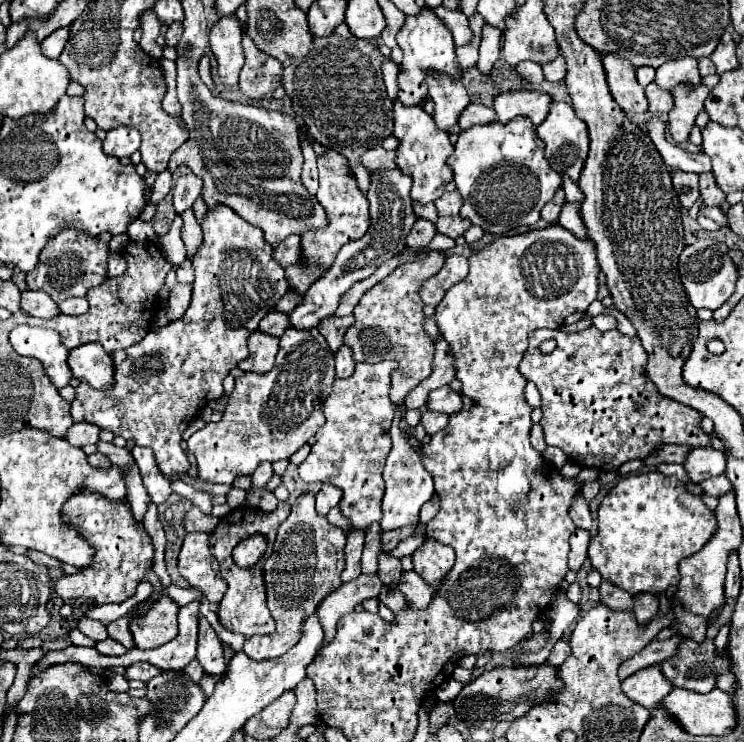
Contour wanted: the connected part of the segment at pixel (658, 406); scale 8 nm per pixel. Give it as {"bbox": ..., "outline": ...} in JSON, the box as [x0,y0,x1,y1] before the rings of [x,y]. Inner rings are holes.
{"bbox":[521,326,709,472],"outline":[[[589,326],[575,334],[559,330],[535,330],[529,334],[529,348],[521,360],[521,374],[535,382],[541,394],[541,426],[545,432],[545,442],[549,446],[559,446],[571,462],[597,468],[599,472],[617,470],[623,462],[633,458],[645,458],[663,444],[707,446],[709,436],[699,428],[703,416],[697,410],[659,394],[655,384],[645,374],[645,366],[647,354],[639,338],[623,336],[619,330],[601,332],[595,326]],[[549,338],[557,340],[557,348],[551,354],[543,354],[539,344]]]}

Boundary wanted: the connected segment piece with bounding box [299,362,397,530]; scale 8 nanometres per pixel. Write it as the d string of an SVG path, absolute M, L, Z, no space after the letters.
M377 362L377 364L359 364L355 374L345 380L335 380L329 398L323 404L325 426L315 434L315 444L311 446L311 454L299 466L299 476L305 482L331 482L333 486L343 490L341 510L343 516L351 520L351 528L369 528L373 522L381 520L381 498L383 498L383 478L381 470L385 468L385 458L389 454L389 428L391 418L395 414L395 404L389 400L391 388L391 372L397 368L397 362Z

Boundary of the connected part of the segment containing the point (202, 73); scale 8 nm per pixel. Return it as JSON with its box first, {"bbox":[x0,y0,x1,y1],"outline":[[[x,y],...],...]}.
{"bbox":[198,54,215,90],"outline":[[[205,54],[201,57],[198,66],[199,76],[201,77],[202,81],[206,84],[206,86],[213,90],[215,88],[214,81],[211,78],[210,73],[210,56]]]}

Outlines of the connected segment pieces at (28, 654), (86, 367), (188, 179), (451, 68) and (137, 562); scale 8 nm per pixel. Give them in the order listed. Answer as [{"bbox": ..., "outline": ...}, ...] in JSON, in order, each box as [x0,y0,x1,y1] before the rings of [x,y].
[{"bbox":[5,648,43,706],"outline":[[[33,648],[33,650],[5,650],[5,660],[13,662],[17,666],[17,676],[13,682],[13,688],[7,694],[7,706],[17,704],[19,698],[25,694],[27,690],[27,682],[29,682],[29,672],[33,668],[33,664],[43,656],[41,648]]]},{"bbox":[69,342,113,390],"outline":[[[89,342],[71,350],[69,368],[77,380],[85,380],[97,390],[105,390],[113,384],[113,360],[101,344]]]},{"bbox":[173,174,203,214],"outline":[[[185,174],[177,180],[173,188],[173,206],[177,214],[183,214],[183,210],[193,206],[193,202],[201,194],[201,188],[203,188],[203,182],[195,174]]]},{"bbox":[397,8,463,104],"outline":[[[423,8],[419,14],[405,18],[403,28],[397,32],[397,44],[403,50],[403,62],[401,62],[403,70],[399,72],[399,96],[397,98],[405,104],[419,104],[419,100],[427,94],[427,84],[425,84],[427,70],[447,72],[453,78],[463,76],[457,64],[451,32],[439,20],[439,16],[429,8]]]},{"bbox":[55,490,153,604],"outline":[[[79,490],[61,508],[61,520],[81,532],[81,536],[95,548],[95,556],[93,562],[77,574],[61,576],[55,584],[55,594],[63,600],[87,598],[93,604],[119,604],[131,598],[137,584],[153,566],[153,542],[145,532],[143,522],[133,518],[129,502],[109,502],[109,498],[99,492]]]}]

